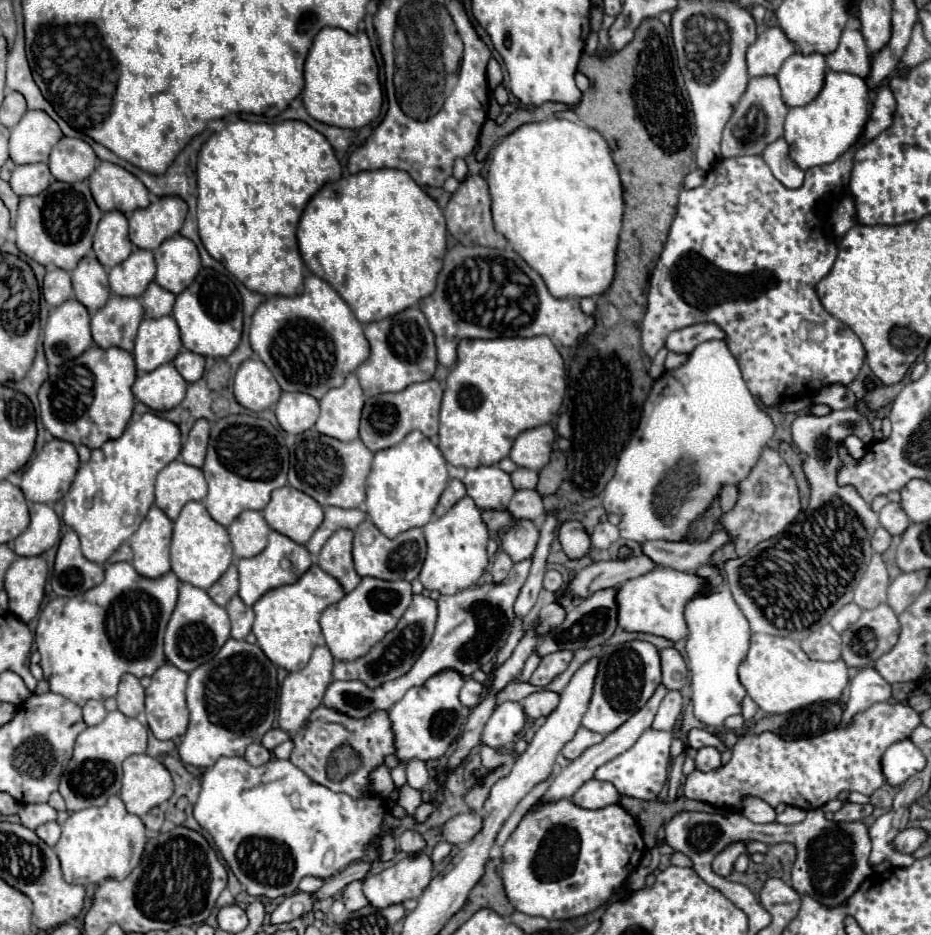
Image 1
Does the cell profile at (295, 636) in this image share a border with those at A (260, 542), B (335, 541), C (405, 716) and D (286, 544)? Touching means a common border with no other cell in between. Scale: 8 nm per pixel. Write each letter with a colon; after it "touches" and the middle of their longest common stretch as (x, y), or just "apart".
A: apart
B: touches (331, 576)
C: apart
D: touches (284, 584)

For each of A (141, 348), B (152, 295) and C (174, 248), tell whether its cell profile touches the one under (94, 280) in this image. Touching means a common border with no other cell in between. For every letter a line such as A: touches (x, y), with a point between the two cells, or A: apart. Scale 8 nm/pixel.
A: apart
B: apart
C: apart

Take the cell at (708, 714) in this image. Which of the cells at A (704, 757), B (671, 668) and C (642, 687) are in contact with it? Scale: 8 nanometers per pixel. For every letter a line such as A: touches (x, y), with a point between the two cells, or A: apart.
A: apart
B: touches (688, 669)
C: apart

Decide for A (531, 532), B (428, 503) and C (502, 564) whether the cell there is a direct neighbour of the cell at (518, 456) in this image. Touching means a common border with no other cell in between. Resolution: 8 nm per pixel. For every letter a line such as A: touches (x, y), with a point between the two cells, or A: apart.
A: apart
B: apart
C: apart

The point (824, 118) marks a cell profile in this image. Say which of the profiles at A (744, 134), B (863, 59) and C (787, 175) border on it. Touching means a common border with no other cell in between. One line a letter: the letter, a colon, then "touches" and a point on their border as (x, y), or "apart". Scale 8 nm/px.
A: touches (784, 122)
B: touches (846, 72)
C: touches (790, 156)

